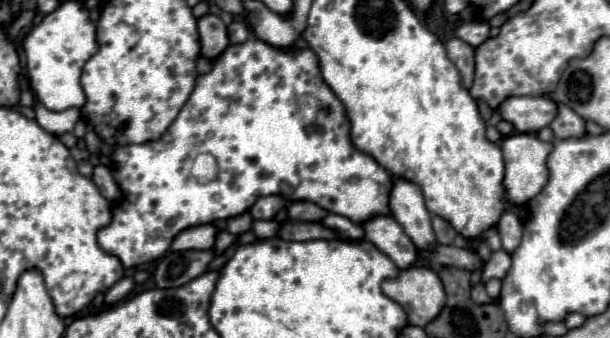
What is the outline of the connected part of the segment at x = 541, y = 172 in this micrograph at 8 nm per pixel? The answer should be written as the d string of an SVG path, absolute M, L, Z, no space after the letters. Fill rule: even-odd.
M512 134L508 138L504 138L502 142L502 154L504 154L504 194L510 206L522 206L526 204L530 198L534 198L534 194L538 194L547 183L548 170L546 166L546 158L552 150L550 142L542 142L532 134Z

